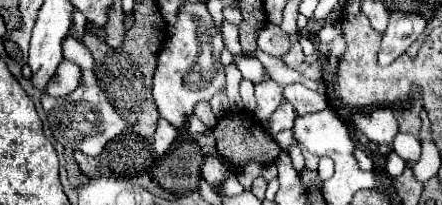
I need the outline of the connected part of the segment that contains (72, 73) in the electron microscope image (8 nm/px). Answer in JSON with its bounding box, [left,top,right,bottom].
[46,61,80,97]

